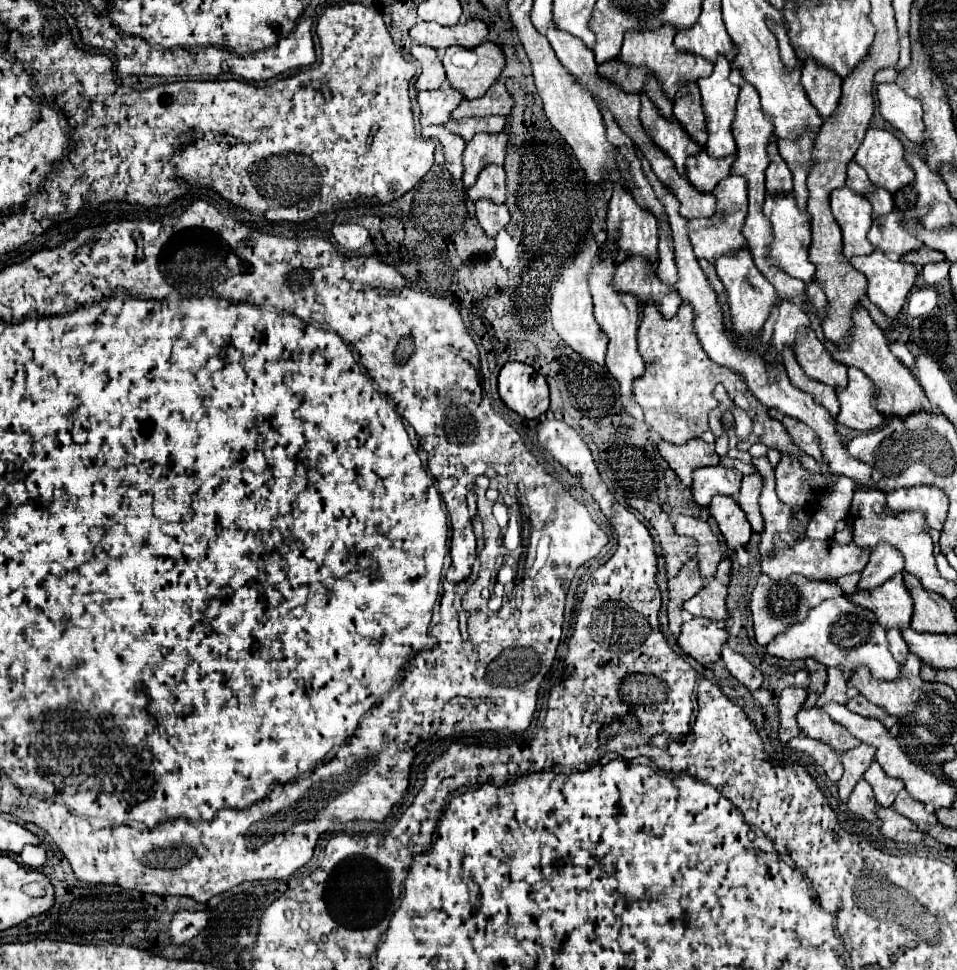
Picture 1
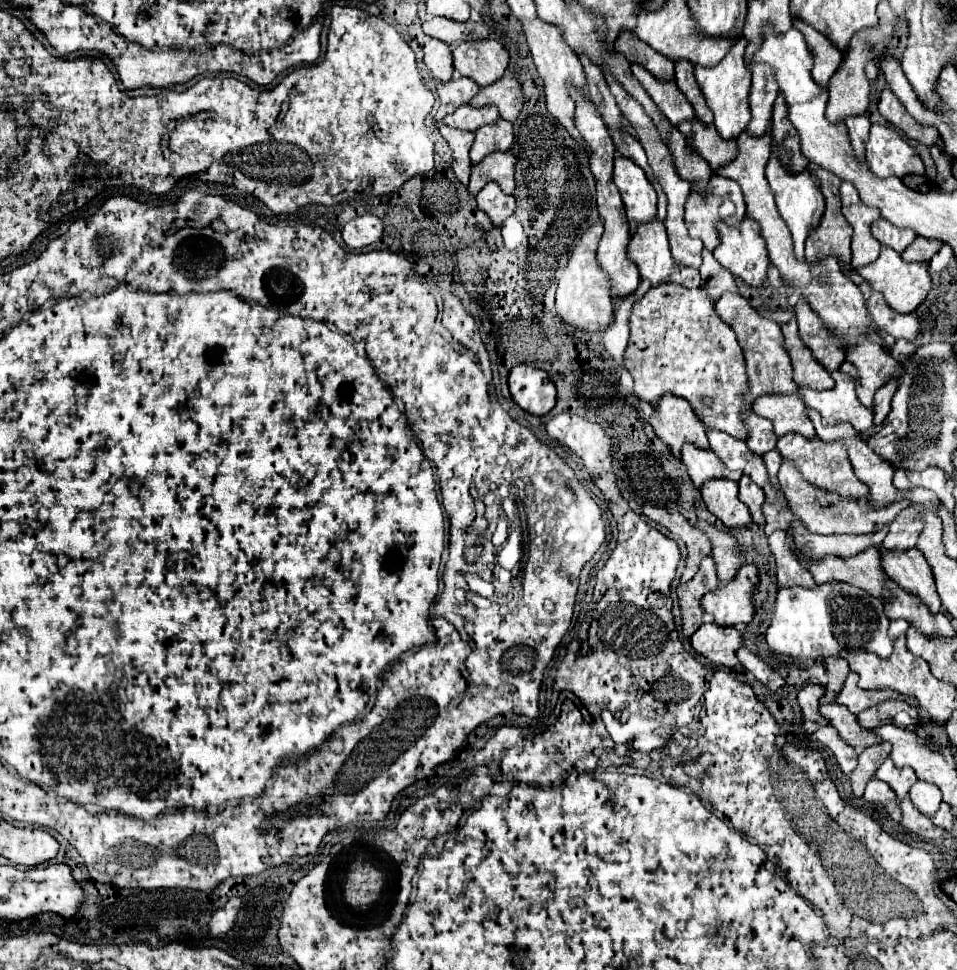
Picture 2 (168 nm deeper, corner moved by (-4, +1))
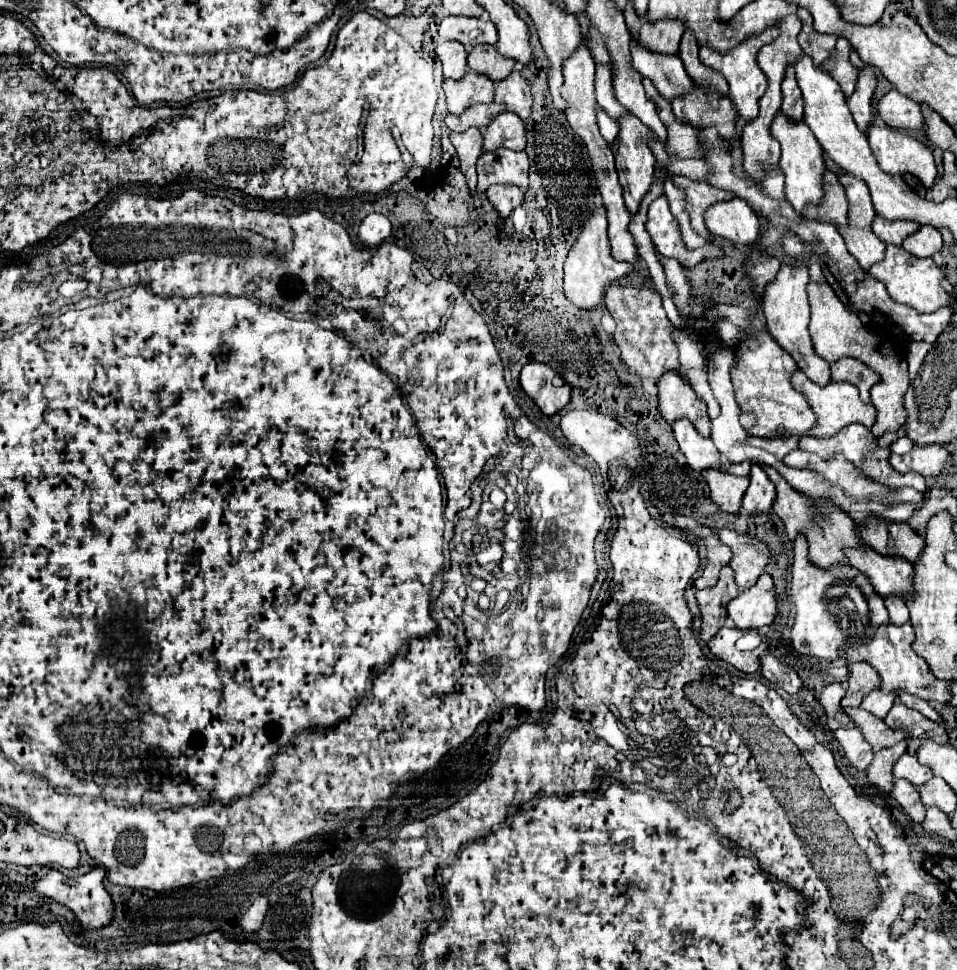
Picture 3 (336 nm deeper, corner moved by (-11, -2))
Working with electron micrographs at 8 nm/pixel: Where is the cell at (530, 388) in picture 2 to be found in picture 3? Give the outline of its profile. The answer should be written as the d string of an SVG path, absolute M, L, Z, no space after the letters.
M527 363L521 369L521 387L523 391L539 405L545 415L559 413L571 399L571 385L555 387L555 371L545 363Z

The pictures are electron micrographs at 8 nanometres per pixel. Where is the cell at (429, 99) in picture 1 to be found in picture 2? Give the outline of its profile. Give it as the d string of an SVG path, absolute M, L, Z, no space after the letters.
M460 76L460 78L454 78L450 82L438 82L436 84L436 92L438 92L440 106L438 106L436 114L434 114L434 120L442 122L444 116L448 116L456 108L468 104L472 100L472 96L476 96L480 92L480 88L470 78Z

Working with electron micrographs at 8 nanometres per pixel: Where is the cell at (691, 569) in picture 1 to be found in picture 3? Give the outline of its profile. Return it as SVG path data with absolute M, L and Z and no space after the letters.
M727 565L721 569L719 583L711 589L697 591L697 603L701 609L701 639L709 641L715 633L725 625L727 619L727 601L739 595L739 587L735 585L735 573Z

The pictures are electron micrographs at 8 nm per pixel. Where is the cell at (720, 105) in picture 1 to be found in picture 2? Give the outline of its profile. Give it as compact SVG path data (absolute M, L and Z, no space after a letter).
M740 38L730 52L726 54L726 58L714 66L714 68L702 68L702 66L694 66L694 74L696 74L696 82L710 106L710 110L714 112L714 126L718 130L718 134L724 140L736 140L744 128L750 122L750 106L748 106L748 92L750 92L750 70L744 64L744 48L746 48L746 40Z

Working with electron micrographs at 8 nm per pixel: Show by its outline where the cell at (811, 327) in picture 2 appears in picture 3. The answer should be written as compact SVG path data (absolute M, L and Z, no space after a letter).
M809 281L807 295L809 295L809 305L811 305L809 333L811 333L815 353L829 363L839 361L839 357L855 357L855 359L863 361L865 365L869 365L871 369L875 369L881 377L881 381L873 386L870 391L871 403L877 409L877 421L871 427L871 433L881 437L889 431L899 431L905 425L905 419L907 419L907 411L905 411L905 405L903 405L903 393L909 387L907 361L905 361L905 355L903 355L899 343L895 341L895 345L893 345L893 343L885 341L881 337L879 337L879 343L877 343L877 335L867 331L857 315L847 313L847 307L837 297L837 293L831 285Z

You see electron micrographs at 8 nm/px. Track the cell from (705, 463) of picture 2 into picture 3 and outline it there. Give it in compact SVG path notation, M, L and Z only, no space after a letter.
M681 417L681 421L675 421L675 425L671 425L671 427L673 427L673 435L675 435L683 455L687 457L687 463L691 465L691 469L695 469L695 471L719 469L719 471L733 473L733 475L749 475L751 461L741 461L739 465L727 461L715 449L711 437L701 437L697 433L697 429L685 417Z

